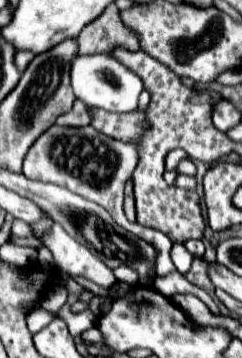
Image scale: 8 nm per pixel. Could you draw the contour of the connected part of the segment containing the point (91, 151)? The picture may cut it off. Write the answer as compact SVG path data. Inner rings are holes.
M52 126L42 134L32 148L28 150L24 158L24 174L34 180L42 182L52 182L58 186L64 186L76 194L80 194L86 200L92 200L100 204L102 208L110 210L110 216L118 226L124 230L132 232L134 236L144 238L144 242L150 242L152 246L158 246L162 252L162 263L156 263L156 275L165 276L171 272L176 272L175 266L170 257L172 242L166 234L144 228L140 224L132 224L126 220L124 210L122 210L122 198L124 198L124 184L132 176L136 164L138 164L138 142L122 142L108 138L106 134L98 132L92 126L84 128L64 128L64 126Z

